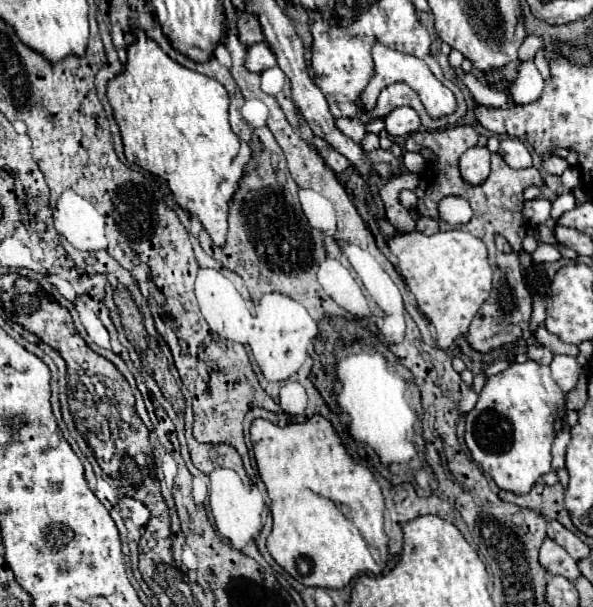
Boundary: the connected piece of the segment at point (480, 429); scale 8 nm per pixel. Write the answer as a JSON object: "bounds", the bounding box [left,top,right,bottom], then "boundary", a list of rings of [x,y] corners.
{"bounds":[465,361,565,495],"boundary":[[[535,361],[513,363],[489,377],[477,405],[465,415],[465,443],[473,461],[493,477],[499,489],[527,495],[539,477],[553,471],[551,445],[556,435],[555,423],[565,414],[563,405],[565,393],[553,381],[547,365]]]}

